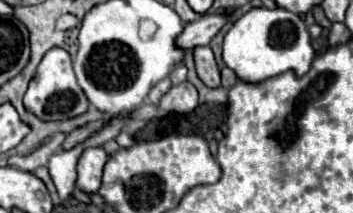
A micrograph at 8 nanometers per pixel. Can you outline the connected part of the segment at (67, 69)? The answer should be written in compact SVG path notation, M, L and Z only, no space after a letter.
M52 48L46 52L34 78L30 80L30 86L24 96L24 106L42 120L64 120L64 118L78 116L78 114L86 112L88 100L76 82L72 58L68 52L64 52L62 48Z

